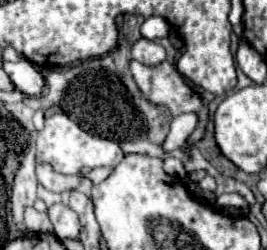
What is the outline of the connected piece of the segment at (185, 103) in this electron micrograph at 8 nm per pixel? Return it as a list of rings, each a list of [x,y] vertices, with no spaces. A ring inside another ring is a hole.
[[[132,61],[132,63],[129,64],[129,68],[130,71],[132,71],[136,85],[138,85],[138,87],[140,87],[140,91],[142,91],[142,95],[144,95],[150,103],[168,107],[172,115],[190,113],[190,111],[194,111],[194,113],[196,113],[196,111],[198,111],[200,123],[198,123],[198,127],[192,131],[192,135],[186,139],[186,145],[188,145],[188,147],[192,147],[196,141],[200,141],[200,139],[202,139],[202,135],[204,135],[204,129],[206,129],[206,125],[208,125],[208,121],[210,121],[210,111],[208,111],[208,107],[204,105],[202,97],[200,97],[200,95],[198,95],[190,85],[186,85],[186,83],[184,83],[184,79],[182,79],[182,75],[178,73],[178,69],[176,69],[174,65],[170,65],[168,61],[164,61],[164,63],[156,65],[156,67],[148,67],[148,65],[144,65],[144,63]]]

